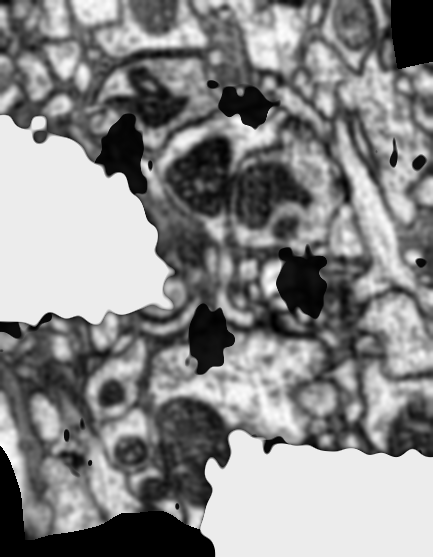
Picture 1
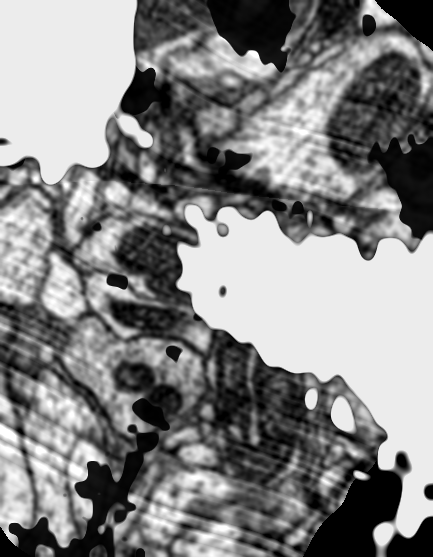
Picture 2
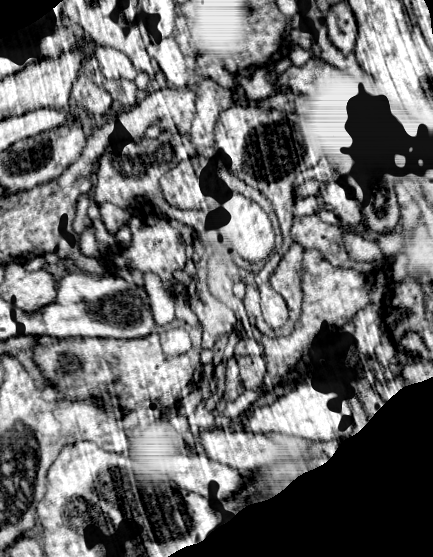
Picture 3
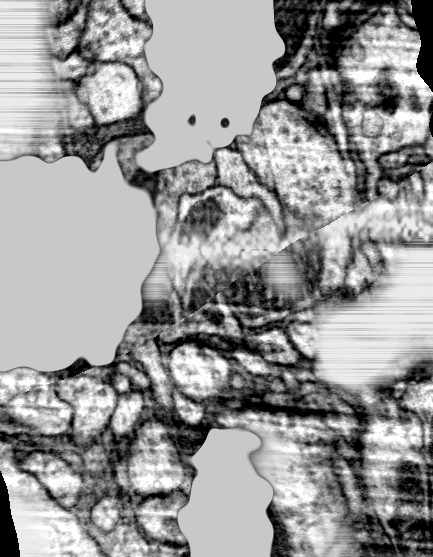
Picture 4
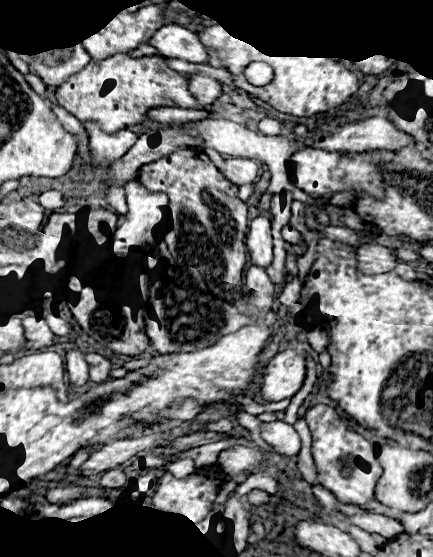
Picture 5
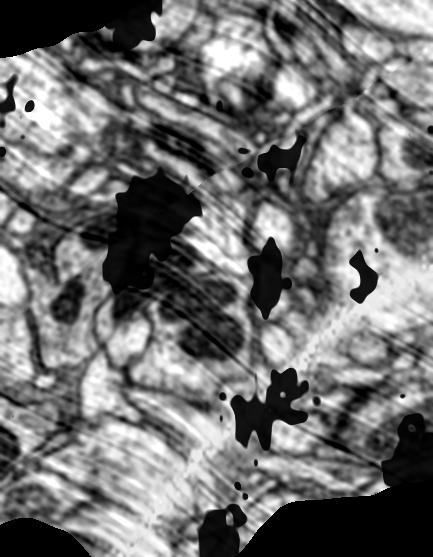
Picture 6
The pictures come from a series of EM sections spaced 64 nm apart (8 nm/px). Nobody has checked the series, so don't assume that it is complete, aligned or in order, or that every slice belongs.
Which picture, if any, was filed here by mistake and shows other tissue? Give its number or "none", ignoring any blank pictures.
3

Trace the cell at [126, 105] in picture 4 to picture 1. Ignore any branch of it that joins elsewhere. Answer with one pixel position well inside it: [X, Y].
[93, 4]

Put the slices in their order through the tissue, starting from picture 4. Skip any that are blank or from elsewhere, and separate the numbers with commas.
4, 2, 6, 5, 1

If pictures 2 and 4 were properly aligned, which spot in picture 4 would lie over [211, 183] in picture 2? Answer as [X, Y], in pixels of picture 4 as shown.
[293, 385]

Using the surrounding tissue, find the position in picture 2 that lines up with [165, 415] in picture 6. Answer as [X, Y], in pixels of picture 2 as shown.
[66, 237]

